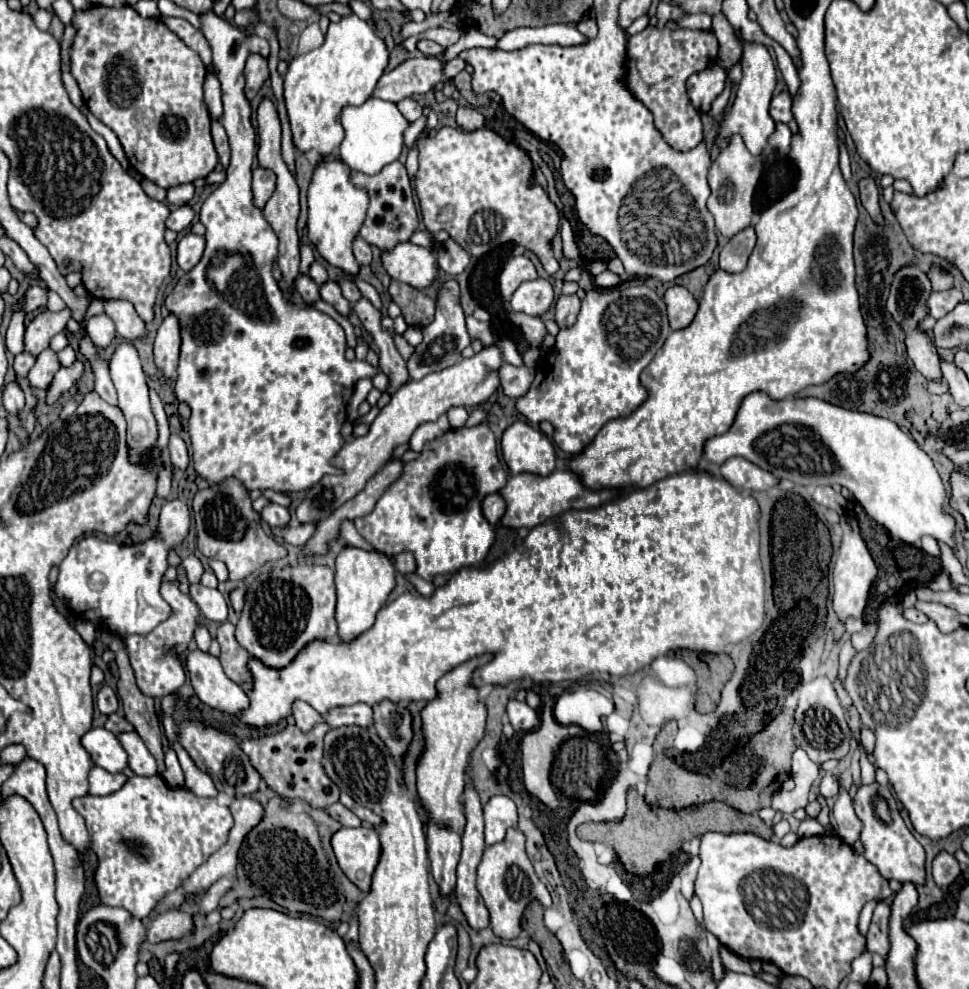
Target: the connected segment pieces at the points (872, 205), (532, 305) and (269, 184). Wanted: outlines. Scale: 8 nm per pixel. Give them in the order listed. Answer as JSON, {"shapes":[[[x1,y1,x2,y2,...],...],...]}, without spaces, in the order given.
{"shapes":[[[862,179,860,181,860,201,864,205,864,209,870,213,870,217,876,221,876,225,884,225,884,217,878,205,878,187,874,183,874,179]],[[546,279,526,281,512,295,512,309,534,317,542,317,552,307,552,303,554,291,550,281]],[[254,169,252,173,252,195,254,195,254,205,258,209,264,209,266,201,272,197,276,189,276,175,270,169]]]}

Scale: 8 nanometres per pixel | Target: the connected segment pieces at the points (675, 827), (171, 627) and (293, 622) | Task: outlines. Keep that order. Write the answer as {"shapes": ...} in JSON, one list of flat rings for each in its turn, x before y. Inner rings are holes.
{"shapes":[[[636,791,628,793,628,813,624,815,622,821,608,821,608,823,588,823,578,829,578,837,582,841,598,841,616,851,620,857,622,865,626,871,638,875,638,877,648,877,654,873,654,867,658,863,664,863,670,859,672,853,676,853,684,841,690,841,692,837,700,837,708,831,718,831,718,833,754,833,762,839,772,839,772,829,756,815,744,815,736,809,732,809,726,803,720,801,710,801,704,805,696,807,686,807,680,811,670,811,670,809,658,809,650,807,642,795]],[[178,579,176,581,162,581,160,595,162,595,162,599,166,599,166,603,170,603,172,615,166,621,162,621,148,635,122,637,122,641,126,645,126,651,128,651,128,659,134,670,134,675,136,675,138,689,144,695,154,697,154,699,171,694,184,685,186,669,184,669,184,663,182,663,182,655,188,651,188,645,190,645,192,637,194,637,194,629,202,619,202,613,200,613,198,605,190,599,190,595,180,591]],[[292,565,272,569,254,577,244,597,244,609,236,625,236,639,250,657,264,661,270,669,284,669,304,645,320,639,336,639,336,587,334,571,328,565]]]}

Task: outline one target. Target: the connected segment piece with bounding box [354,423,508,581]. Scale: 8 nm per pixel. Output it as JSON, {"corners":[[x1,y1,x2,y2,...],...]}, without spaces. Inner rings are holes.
{"corners":[[480,423,470,429,454,429,434,441,428,441,420,451,420,457,404,465,402,475,386,489,376,507,368,515,358,517,354,523,358,523,358,533,368,543,372,543,374,549,378,549,380,545,380,551,384,553,410,551,416,557,418,575,426,581,432,581,434,575,452,575,462,567,478,565,484,561,488,549,494,543,494,529,482,515,480,501,484,501,484,497,492,493,498,493,506,485,506,481,508,473,498,459,496,437,490,427,486,423]]}

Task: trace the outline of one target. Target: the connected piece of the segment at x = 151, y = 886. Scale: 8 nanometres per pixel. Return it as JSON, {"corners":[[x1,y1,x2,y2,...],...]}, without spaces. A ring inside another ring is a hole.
{"corners":[[134,775,122,789,106,797,78,797,74,799,74,809,86,819,86,827,92,837,92,851,100,861,96,869,96,885,102,903,110,907,124,907,134,917,148,917,166,893,174,891,182,879,186,879,228,841,228,833,234,825,232,813,226,805,220,805,214,797,198,797,184,787,172,789,160,775]]}

